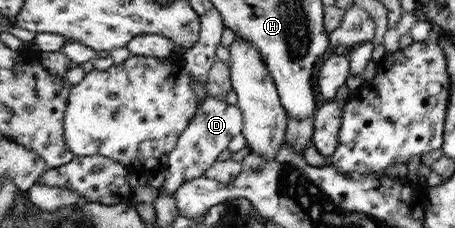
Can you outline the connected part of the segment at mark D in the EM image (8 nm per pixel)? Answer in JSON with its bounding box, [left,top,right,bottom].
[160,93,243,195]

